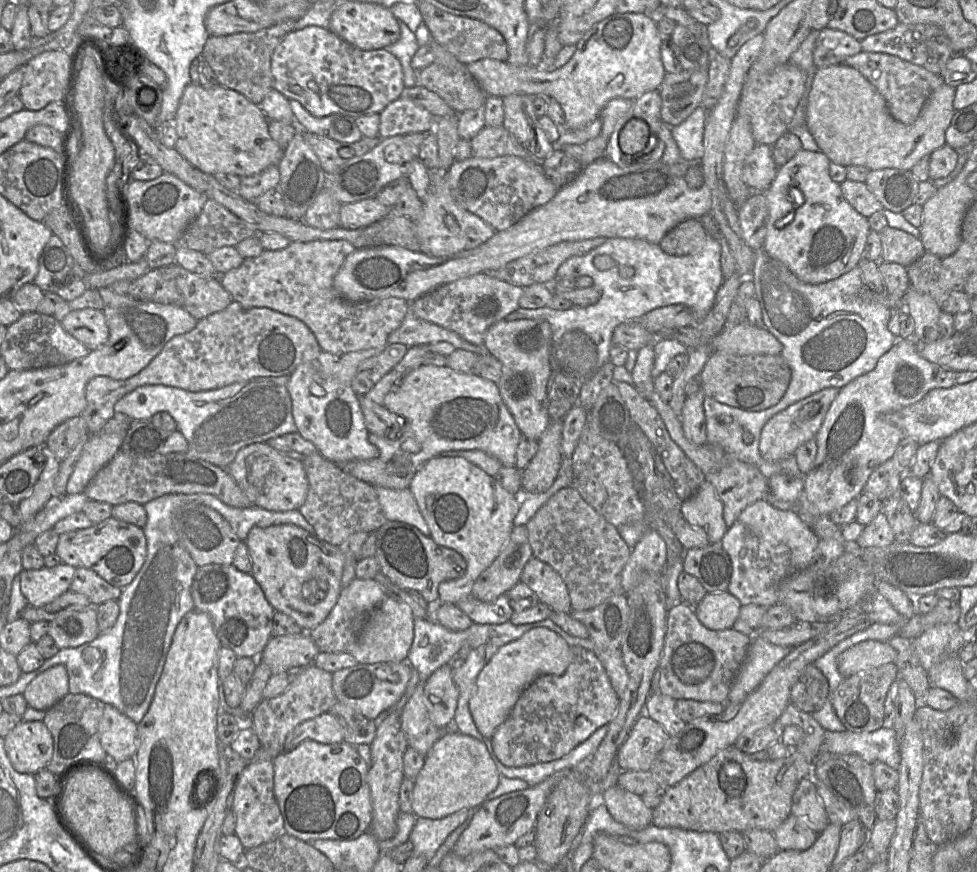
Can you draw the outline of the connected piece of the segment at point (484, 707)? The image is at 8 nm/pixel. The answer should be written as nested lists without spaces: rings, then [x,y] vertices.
[[[534,628],[498,649],[479,673],[469,710],[479,733],[491,738],[506,720],[523,691],[539,676],[562,675],[571,660],[568,643],[547,628]]]

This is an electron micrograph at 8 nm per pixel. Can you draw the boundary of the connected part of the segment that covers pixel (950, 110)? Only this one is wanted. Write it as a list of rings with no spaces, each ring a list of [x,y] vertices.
[[[845,64],[818,68],[807,94],[806,128],[831,162],[845,167],[864,166],[869,170],[894,168],[911,171],[922,158],[946,145],[945,133],[956,112],[953,107],[955,88],[943,83],[927,99],[916,121],[904,125],[892,117],[884,97],[855,68]]]

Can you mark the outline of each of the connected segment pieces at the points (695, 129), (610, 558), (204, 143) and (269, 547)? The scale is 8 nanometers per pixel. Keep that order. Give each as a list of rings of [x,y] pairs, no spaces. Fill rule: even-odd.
[[[705,105],[696,108],[682,123],[671,127],[673,138],[683,159],[700,160],[704,154],[704,131],[708,109]]]
[[[568,486],[557,491],[526,527],[533,557],[559,573],[567,586],[572,611],[594,608],[622,591],[622,571],[631,548],[618,529],[584,501],[575,488]]]
[[[190,82],[183,91],[173,125],[177,134],[174,149],[193,167],[209,175],[220,172],[239,177],[256,175],[269,166],[278,165],[284,153],[284,149],[270,136],[268,119],[260,106],[219,84],[204,88]]]
[[[292,524],[253,527],[244,541],[252,563],[251,575],[254,577],[265,598],[276,612],[290,616],[303,631],[310,631],[321,624],[329,615],[342,590],[342,575],[346,557],[339,549],[319,540],[314,533]]]

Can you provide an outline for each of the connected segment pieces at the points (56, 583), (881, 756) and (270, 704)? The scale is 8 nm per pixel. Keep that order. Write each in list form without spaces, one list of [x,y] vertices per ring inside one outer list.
[[[60,563],[55,567],[22,570],[19,573],[20,589],[28,606],[42,607],[69,590],[75,569]]]
[[[890,725],[871,732],[825,731],[821,752],[856,754],[869,764],[879,761],[896,770],[900,764],[899,741]]]
[[[312,664],[303,669],[284,693],[261,700],[251,713],[251,727],[257,734],[261,747],[276,749],[279,755],[284,751],[286,738],[299,724],[327,713],[336,701],[332,687],[332,673]]]

